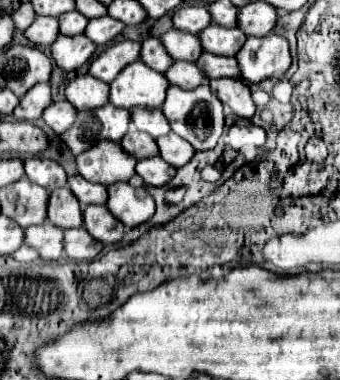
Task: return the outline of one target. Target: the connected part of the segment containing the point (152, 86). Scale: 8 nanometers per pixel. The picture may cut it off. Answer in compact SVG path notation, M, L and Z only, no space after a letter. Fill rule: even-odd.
M133 61L111 83L109 103L121 109L131 109L133 105L157 109L163 105L167 87L169 83L163 73L155 73L143 61Z

